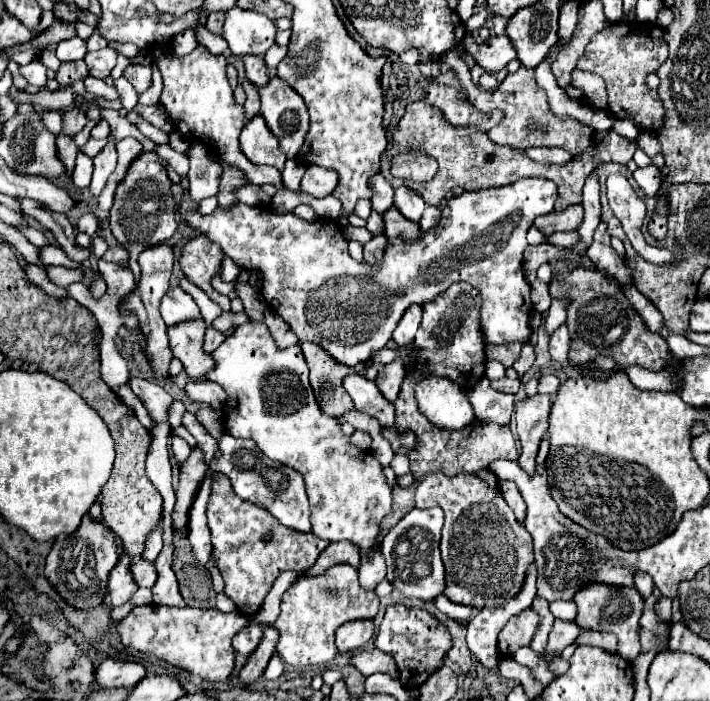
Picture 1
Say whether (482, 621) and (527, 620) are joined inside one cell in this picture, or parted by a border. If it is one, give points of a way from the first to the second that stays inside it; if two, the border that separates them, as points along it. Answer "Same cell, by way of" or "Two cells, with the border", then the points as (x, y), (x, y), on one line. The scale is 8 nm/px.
Two cells, with the border (497, 650), (498, 637), (506, 623), (514, 615), (530, 608)

